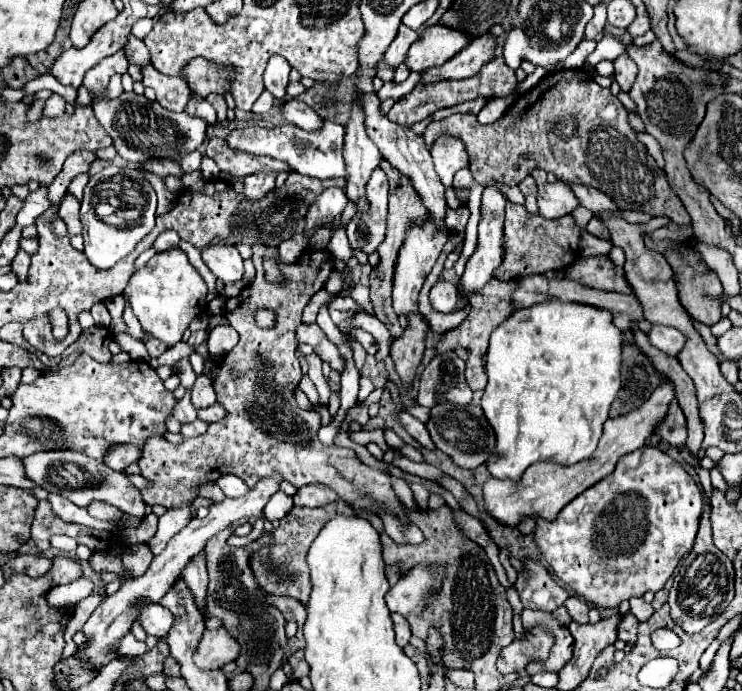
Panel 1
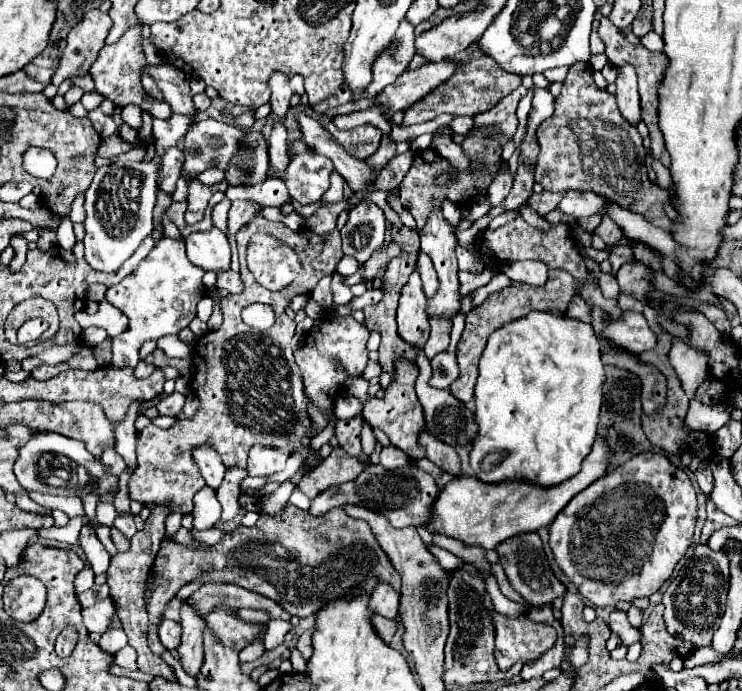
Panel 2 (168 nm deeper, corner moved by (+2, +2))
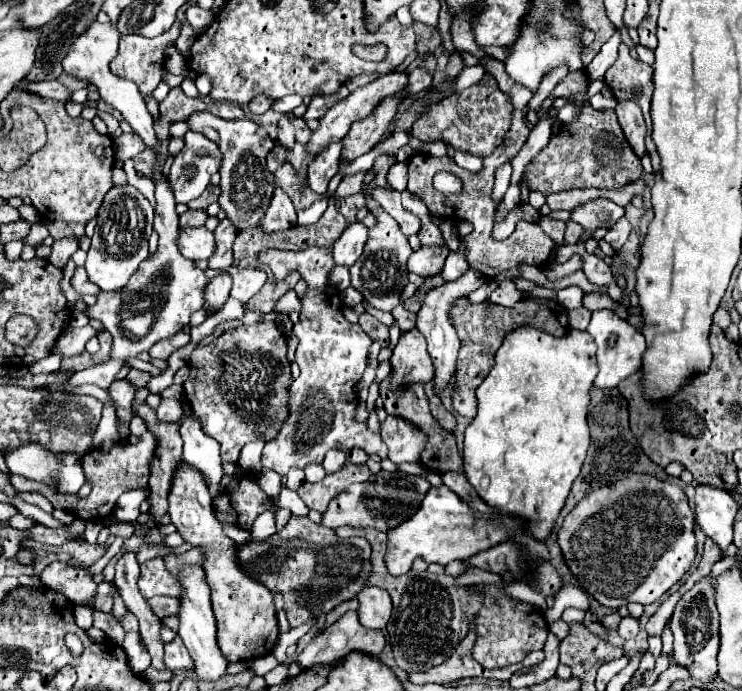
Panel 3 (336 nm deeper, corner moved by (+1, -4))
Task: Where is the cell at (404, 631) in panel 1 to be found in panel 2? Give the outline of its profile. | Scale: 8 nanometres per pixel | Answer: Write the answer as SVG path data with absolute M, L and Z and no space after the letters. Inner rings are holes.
M374 614L374 616L370 618L370 622L372 622L376 634L378 634L386 644L390 644L390 640L392 640L392 636L394 636L394 632L396 632L396 622L394 622L394 620L380 618L378 614Z

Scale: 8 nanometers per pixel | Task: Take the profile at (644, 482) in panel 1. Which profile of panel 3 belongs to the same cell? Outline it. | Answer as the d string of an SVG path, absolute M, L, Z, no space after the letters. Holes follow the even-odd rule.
M633 474L609 486L601 486L589 492L565 516L563 526L557 532L557 544L563 552L567 568L577 578L579 586L589 596L593 596L599 604L613 610L631 602L639 602L645 606L645 604L657 602L675 582L679 582L695 558L693 510L681 486L657 480L655 476L649 476L649 474ZM631 524L635 524L635 528L639 530L641 540L633 540L633 536L627 536L633 530Z

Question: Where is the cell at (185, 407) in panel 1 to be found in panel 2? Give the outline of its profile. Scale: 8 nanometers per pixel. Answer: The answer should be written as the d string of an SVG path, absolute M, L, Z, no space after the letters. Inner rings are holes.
M172 392L170 396L166 396L164 400L160 400L156 404L156 408L162 416L176 416L182 410L182 406L184 406L184 396L178 392Z

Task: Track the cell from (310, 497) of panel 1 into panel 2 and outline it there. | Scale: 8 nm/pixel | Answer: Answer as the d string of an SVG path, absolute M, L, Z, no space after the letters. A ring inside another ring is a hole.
M372 464L356 482L346 482L344 486L334 486L332 490L326 490L320 494L320 498L312 500L310 514L312 516L322 516L332 508L344 508L346 504L358 504L364 506L372 512L378 512L388 518L388 522L394 528L404 528L404 526L422 526L424 518L428 516L428 506L432 506L432 498L436 498L436 490L440 490L430 474L420 470L414 464L396 468L396 470L386 470L380 464Z

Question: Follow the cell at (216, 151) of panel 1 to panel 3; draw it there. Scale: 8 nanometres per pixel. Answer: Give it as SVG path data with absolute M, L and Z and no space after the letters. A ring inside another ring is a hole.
M331 144L307 168L307 184L319 196L325 196L329 180L337 174L339 154L341 154L341 144Z

